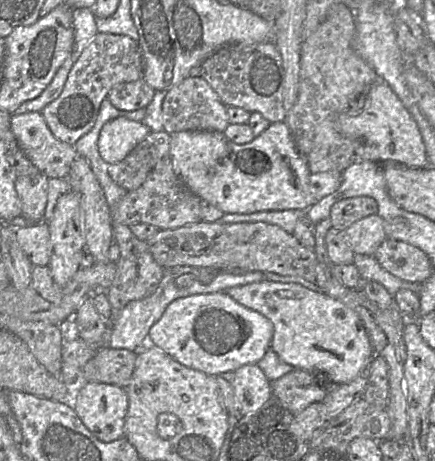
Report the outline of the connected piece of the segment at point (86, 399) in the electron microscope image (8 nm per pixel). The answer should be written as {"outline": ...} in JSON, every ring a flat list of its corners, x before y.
{"outline":[[85,381,73,394,73,408,87,429,108,443,124,437,128,396,120,386]]}

